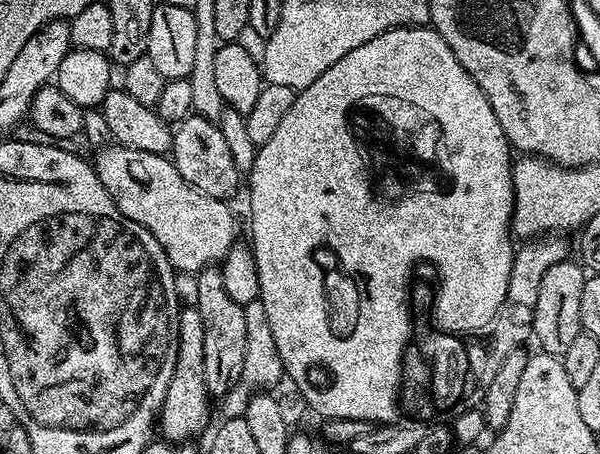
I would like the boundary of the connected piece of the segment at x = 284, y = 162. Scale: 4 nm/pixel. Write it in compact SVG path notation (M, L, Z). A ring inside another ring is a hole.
M428 24L423 26L394 26L392 29L374 36L374 40L366 40L366 44L362 44L362 48L354 48L354 52L346 52L346 56L342 56L342 60L338 60L338 64L330 64L330 68L326 68L326 72L322 72L322 76L318 76L318 80L314 80L314 84L310 84L305 90L297 93L294 104L290 104L285 118L281 120L278 129L274 131L274 136L270 136L270 140L266 140L266 144L258 147L252 170L246 176L248 210L252 213L250 245L258 268L258 284L260 285L258 301L266 308L266 320L270 320L270 332L274 332L274 344L278 344L278 356L284 361L284 373L287 381L292 381L300 389L300 394L308 401L309 408L317 410L322 416L321 419L349 418L350 420L362 420L369 424L387 424L397 421L400 367L404 360L404 351L407 350L408 343L414 334L414 329L412 330L414 310L410 305L410 279L413 277L413 275L411 276L412 265L415 262L433 262L437 272L440 273L440 286L438 282L438 289L435 291L434 310L437 311L437 324L435 325L441 331L455 332L457 335L464 336L467 330L480 330L483 326L485 329L491 327L492 323L495 322L498 308L502 308L502 304L506 300L506 284L510 284L510 268L514 257L511 223L512 209L514 208L513 161L514 151L508 145L506 132L502 132L502 124L498 124L498 116L494 116L494 108L490 108L490 100L486 100L482 88L478 88L478 84L472 79L470 72L466 72L466 68L462 68L462 64L456 59L454 52L450 52L446 40L442 40L440 33L433 30ZM381 93L404 94L404 98L416 98L416 102L424 102L424 110L432 110L432 114L436 114L436 118L440 118L440 122L444 122L444 134L448 134L448 154L452 154L452 178L456 178L456 190L452 190L452 194L448 194L448 198L440 198L440 194L436 194L436 198L408 198L408 202L396 202L396 206L388 206L388 202L372 202L372 198L368 198L368 178L364 178L364 166L361 166L360 158L356 158L356 150L352 150L352 140L348 138L348 130L344 130L344 110L348 110L348 102L352 102L352 98L360 98L360 94ZM308 256L312 262L318 262L318 272L320 272L320 268L329 266L330 270L344 270L348 276L354 276L352 270L344 262L362 262L364 264L362 272L368 272L368 276L372 278L372 286L376 286L376 290L378 290L378 300L388 308L388 310L380 312L380 316L378 316L378 330L376 328L370 330L368 320L364 320L362 328L352 328L352 332L348 336L344 336L344 340L340 340L328 332L324 316L320 316L320 318L312 316L312 322L310 322L310 312L304 310L304 304L300 300L300 294L302 294L300 270L304 270L304 266L310 264Z

